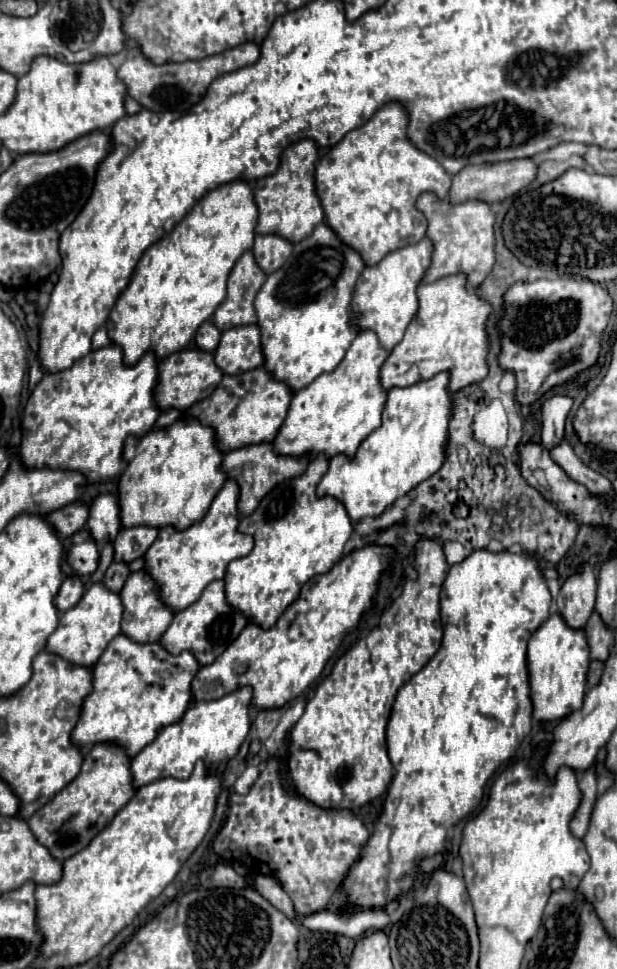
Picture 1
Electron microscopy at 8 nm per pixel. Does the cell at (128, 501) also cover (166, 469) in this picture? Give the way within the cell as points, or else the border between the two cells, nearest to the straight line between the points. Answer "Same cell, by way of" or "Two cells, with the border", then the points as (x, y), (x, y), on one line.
Same cell, by way of (132, 493), (155, 485)

